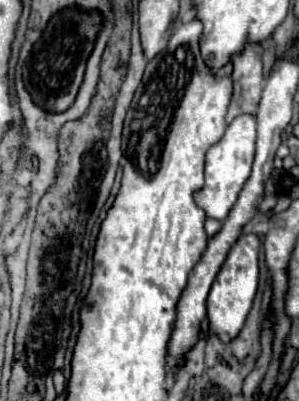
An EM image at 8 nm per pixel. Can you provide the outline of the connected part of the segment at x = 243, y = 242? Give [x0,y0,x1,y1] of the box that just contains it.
[206,233,260,343]

